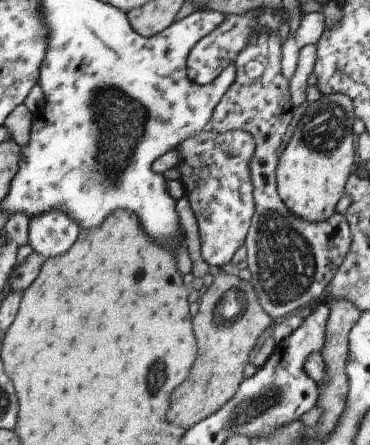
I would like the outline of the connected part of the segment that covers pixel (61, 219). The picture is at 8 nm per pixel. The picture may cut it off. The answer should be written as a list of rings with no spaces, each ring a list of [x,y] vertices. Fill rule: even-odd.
[[[52,209],[31,216],[27,231],[27,244],[32,251],[48,258],[69,249],[79,233],[79,226],[66,213]]]

